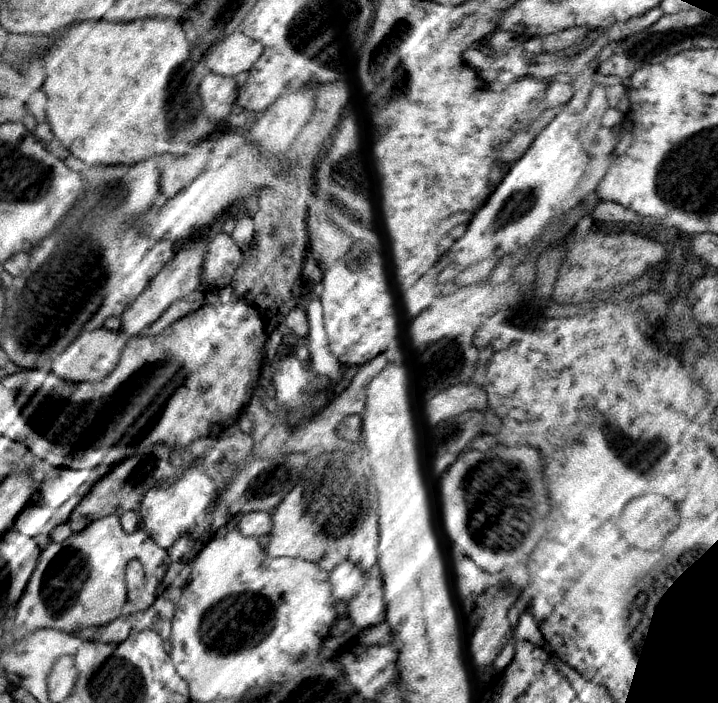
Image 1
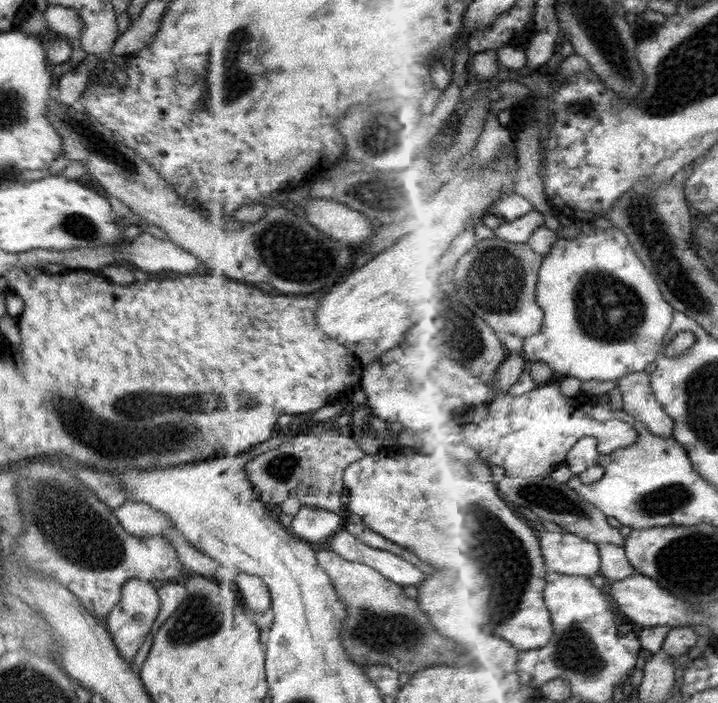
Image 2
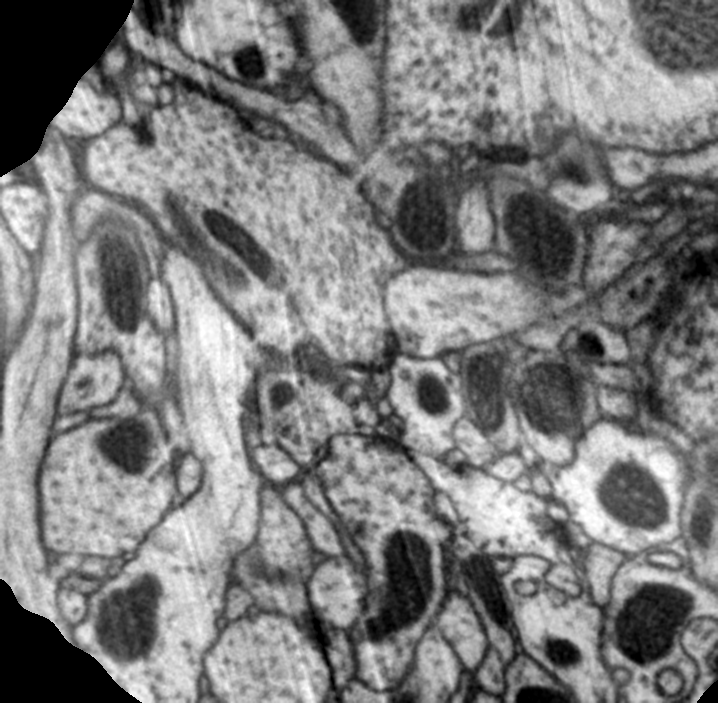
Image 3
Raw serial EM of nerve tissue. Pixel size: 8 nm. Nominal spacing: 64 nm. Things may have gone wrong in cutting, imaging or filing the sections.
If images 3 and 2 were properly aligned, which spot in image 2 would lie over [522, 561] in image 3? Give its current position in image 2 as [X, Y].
[573, 455]

